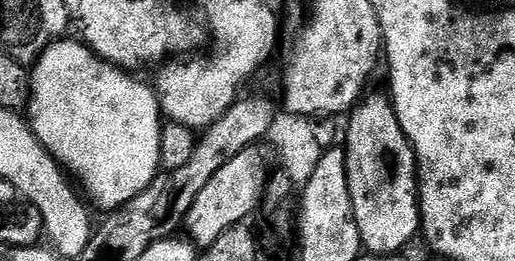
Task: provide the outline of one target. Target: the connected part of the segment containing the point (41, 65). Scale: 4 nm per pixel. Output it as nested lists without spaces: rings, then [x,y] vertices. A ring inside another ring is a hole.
[[[58,40],[51,43],[37,58],[37,61],[32,63],[31,77],[29,79],[27,121],[29,127],[33,129],[33,134],[41,142],[41,147],[45,149],[58,164],[64,167],[74,179],[81,178],[82,184],[85,185],[86,191],[84,190],[84,193],[86,195],[89,193],[90,196],[93,197],[94,204],[102,206],[105,212],[112,212],[123,204],[127,204],[127,200],[135,200],[135,196],[139,196],[139,192],[146,190],[161,170],[161,157],[159,156],[161,127],[163,125],[161,104],[157,101],[154,87],[150,85],[150,83],[148,86],[147,83],[140,82],[137,78],[132,78],[134,75],[122,70],[120,66],[112,66],[110,62],[104,62],[102,58],[98,58],[84,42],[80,40],[74,40],[74,42],[69,41],[70,40]]]

